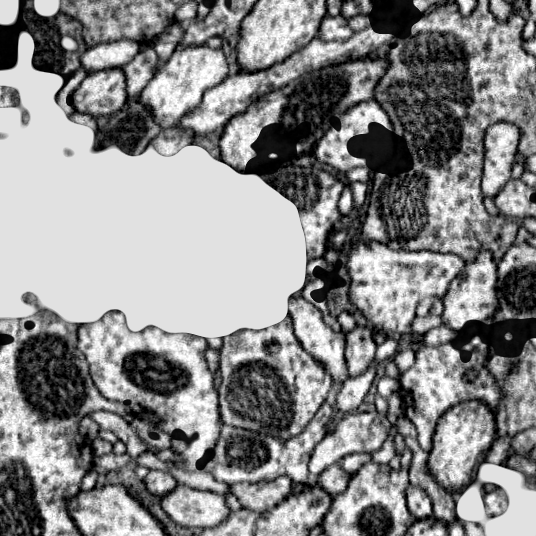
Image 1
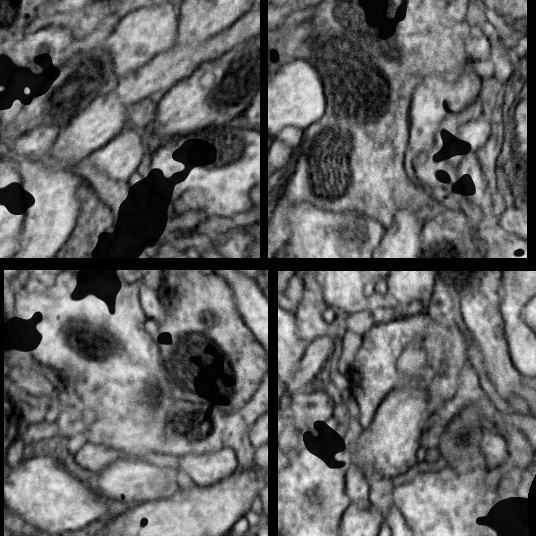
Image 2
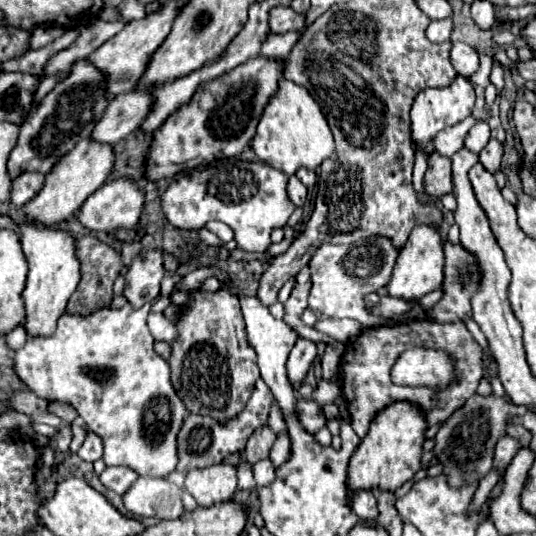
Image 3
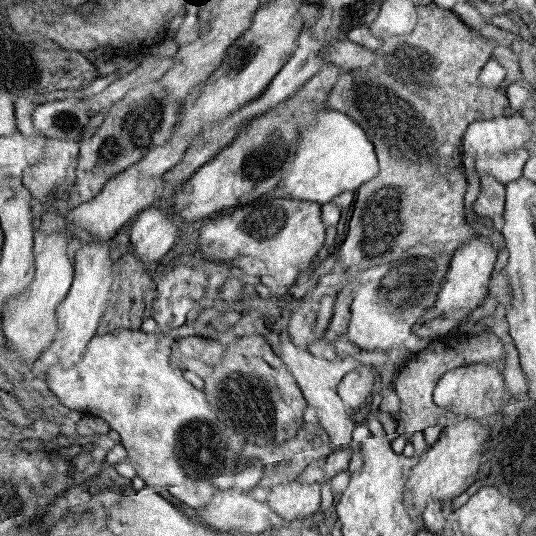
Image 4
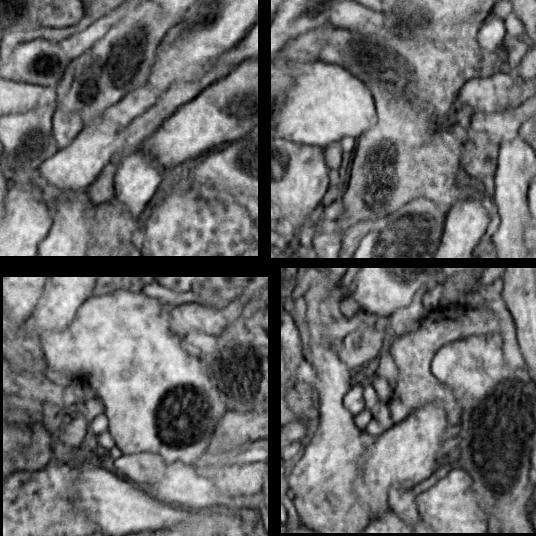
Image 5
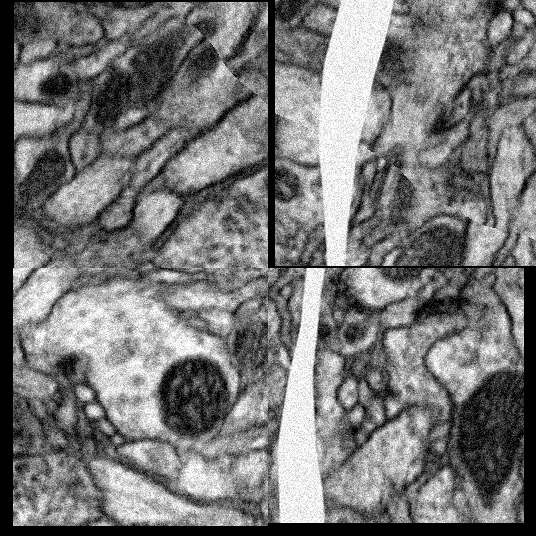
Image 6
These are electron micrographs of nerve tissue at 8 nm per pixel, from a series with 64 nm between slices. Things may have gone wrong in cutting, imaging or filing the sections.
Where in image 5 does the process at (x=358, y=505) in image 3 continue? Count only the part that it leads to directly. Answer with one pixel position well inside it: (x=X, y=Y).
(x=403, y=503)

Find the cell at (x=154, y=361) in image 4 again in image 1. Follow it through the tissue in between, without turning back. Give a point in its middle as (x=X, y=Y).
(x=154, y=361)

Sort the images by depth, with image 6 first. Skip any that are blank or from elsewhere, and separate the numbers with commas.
6, 5, 4, 3, 2, 1

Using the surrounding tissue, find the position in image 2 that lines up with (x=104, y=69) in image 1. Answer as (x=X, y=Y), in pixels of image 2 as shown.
(x=59, y=21)

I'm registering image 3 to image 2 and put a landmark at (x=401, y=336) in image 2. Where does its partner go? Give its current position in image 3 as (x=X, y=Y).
(x=397, y=344)

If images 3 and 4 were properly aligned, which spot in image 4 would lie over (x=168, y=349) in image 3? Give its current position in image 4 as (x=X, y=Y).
(x=198, y=378)

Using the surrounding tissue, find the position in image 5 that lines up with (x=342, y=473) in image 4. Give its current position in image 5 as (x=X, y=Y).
(x=296, y=444)

